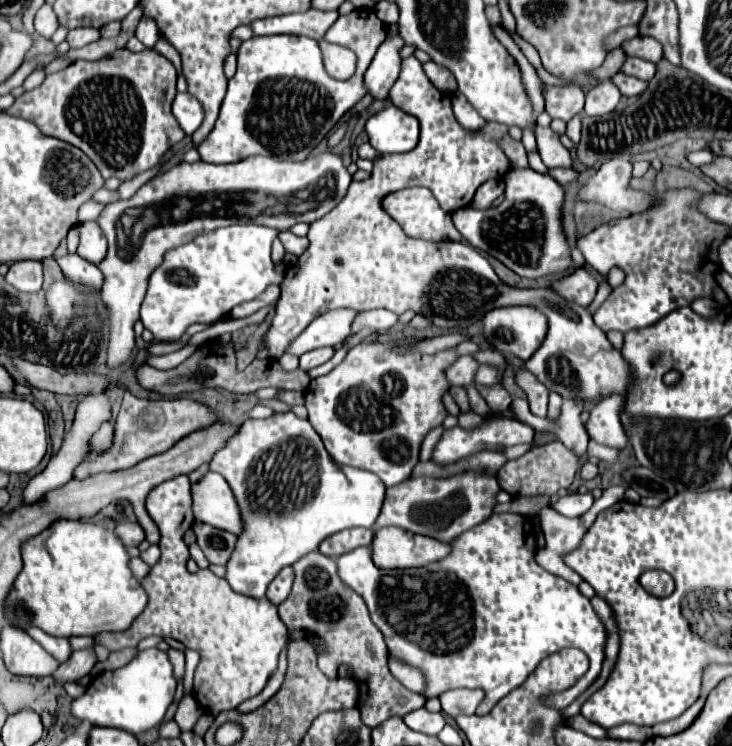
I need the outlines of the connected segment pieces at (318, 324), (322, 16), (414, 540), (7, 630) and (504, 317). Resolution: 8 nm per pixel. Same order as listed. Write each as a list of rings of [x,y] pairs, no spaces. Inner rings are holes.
[[[337,308],[321,314],[305,332],[301,332],[301,336],[297,336],[297,340],[293,340],[287,352],[301,356],[313,348],[343,344],[351,334],[351,324],[357,314],[359,312],[353,308]]]
[[[307,10],[297,14],[285,14],[277,18],[263,18],[251,24],[255,36],[267,36],[267,34],[297,34],[297,36],[309,36],[315,40],[321,40],[323,34],[333,26],[337,20],[337,12],[323,12],[323,10]]]
[[[395,526],[375,530],[373,562],[377,568],[413,568],[445,558],[451,552],[449,544],[435,538],[405,532]]]
[[[5,626],[1,632],[1,654],[7,670],[21,676],[49,676],[57,670],[59,662],[49,656],[27,632]]]
[[[505,306],[495,308],[485,314],[483,336],[491,348],[497,348],[503,354],[513,354],[521,360],[529,360],[533,352],[543,344],[547,334],[547,316],[531,306]]]

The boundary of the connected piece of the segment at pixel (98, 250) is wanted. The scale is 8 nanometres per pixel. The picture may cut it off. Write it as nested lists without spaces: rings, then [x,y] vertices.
[[[81,222],[79,226],[79,248],[77,254],[93,264],[99,264],[107,254],[107,240],[95,222]]]

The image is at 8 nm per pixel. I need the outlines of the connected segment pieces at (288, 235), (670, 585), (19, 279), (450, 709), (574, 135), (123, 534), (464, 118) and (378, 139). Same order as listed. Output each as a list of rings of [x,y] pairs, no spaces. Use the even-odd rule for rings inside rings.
[[[279,232],[279,240],[283,242],[283,246],[285,246],[285,250],[287,252],[291,252],[291,254],[295,254],[295,256],[299,256],[299,254],[303,254],[305,250],[307,250],[307,238],[299,238],[299,236],[295,236],[293,232]]]
[[[647,570],[641,576],[641,586],[655,596],[669,596],[675,588],[673,578],[667,572],[659,572],[659,570]]]
[[[37,260],[13,262],[5,278],[9,284],[13,284],[21,292],[37,292],[43,284],[41,262],[37,262]]]
[[[451,690],[445,692],[441,698],[443,712],[449,716],[461,716],[461,714],[473,714],[477,704],[483,700],[483,694],[479,690]]]
[[[575,116],[567,123],[567,128],[565,134],[578,144],[581,139],[581,118],[579,116]]]
[[[121,522],[121,524],[117,524],[115,534],[117,534],[117,538],[125,544],[125,548],[129,548],[129,546],[139,546],[139,542],[145,540],[143,528],[141,528],[137,522]]]
[[[461,92],[453,94],[453,112],[463,128],[479,130],[485,124],[485,120],[475,112],[475,108],[465,100],[465,96],[461,96]]]
[[[393,104],[367,120],[367,136],[377,152],[409,152],[419,142],[419,122]]]

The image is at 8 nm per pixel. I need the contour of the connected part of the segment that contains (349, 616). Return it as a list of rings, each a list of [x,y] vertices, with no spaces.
[[[311,552],[307,556],[303,556],[301,560],[297,560],[293,564],[295,568],[295,582],[293,582],[293,590],[287,596],[287,600],[279,606],[279,616],[281,620],[287,624],[289,628],[289,640],[291,642],[291,630],[309,630],[315,632],[317,636],[321,636],[325,640],[325,652],[321,653],[317,659],[318,668],[322,670],[327,677],[336,676],[337,666],[339,664],[349,664],[353,668],[353,680],[359,686],[359,702],[357,708],[361,712],[361,720],[365,726],[375,728],[381,722],[385,722],[389,716],[405,716],[413,710],[423,708],[425,698],[417,692],[407,690],[397,678],[393,678],[393,674],[387,668],[387,646],[383,640],[383,634],[379,632],[379,628],[375,628],[375,624],[369,618],[367,606],[361,600],[361,596],[357,592],[353,592],[353,588],[349,588],[337,574],[337,564],[333,558],[323,556],[321,552]]]

